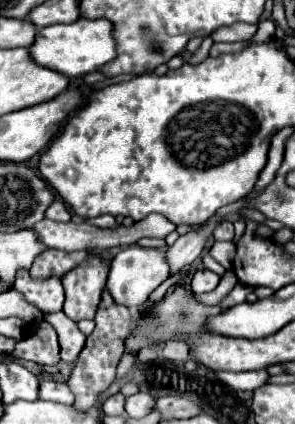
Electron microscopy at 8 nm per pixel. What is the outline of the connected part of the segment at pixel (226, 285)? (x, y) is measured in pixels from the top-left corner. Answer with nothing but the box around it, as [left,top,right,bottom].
[195,272,237,304]

